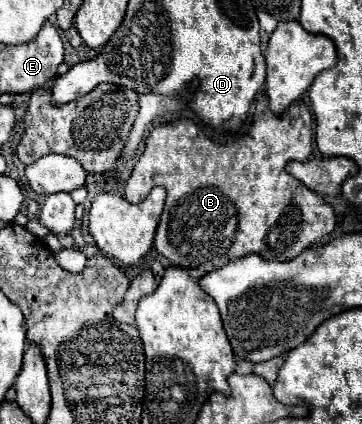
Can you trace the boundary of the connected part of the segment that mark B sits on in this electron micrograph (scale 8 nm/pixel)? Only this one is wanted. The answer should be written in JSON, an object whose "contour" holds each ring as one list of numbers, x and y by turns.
{"contour":[[260,90,256,96,256,110,250,130,244,136,234,138,232,142,220,144,210,140,192,120,180,118,170,124,156,126,146,138,146,148,126,182,126,200,138,204,150,194,154,186,166,188,168,196,162,220,158,224,158,242,154,242,154,248,174,266,212,272,216,268,222,268,226,262,252,252,268,260,292,260,304,248,328,236,336,224,332,206,326,204,324,198,316,192,304,188,304,184,290,176,284,168,288,160,306,162,310,160,310,156,312,114,308,106,302,100,296,100,290,110,274,116,268,108,266,90]]}

